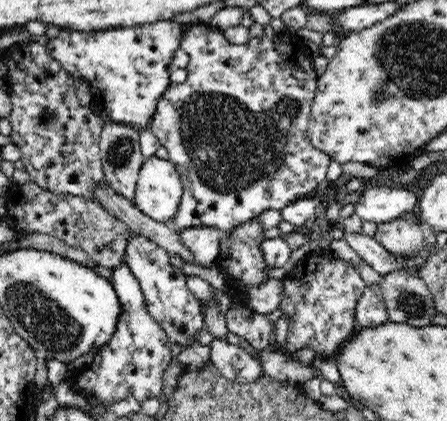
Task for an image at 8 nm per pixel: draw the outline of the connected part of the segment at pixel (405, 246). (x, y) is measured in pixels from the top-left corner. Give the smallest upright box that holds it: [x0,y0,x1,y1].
[373,217,430,258]

